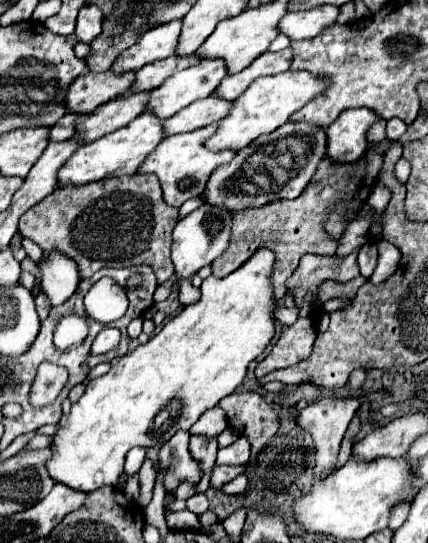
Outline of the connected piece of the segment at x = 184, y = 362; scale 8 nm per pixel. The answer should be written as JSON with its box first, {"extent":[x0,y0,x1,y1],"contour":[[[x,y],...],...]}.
{"extent":[47,248,277,492],"contour":[[[259,248],[241,268],[231,276],[217,280],[209,276],[201,284],[201,298],[195,304],[185,306],[175,318],[171,318],[147,344],[137,346],[133,352],[115,360],[111,370],[85,388],[79,402],[71,406],[69,416],[63,416],[61,430],[53,436],[53,458],[47,470],[53,480],[63,482],[75,490],[93,492],[101,486],[115,486],[123,472],[125,454],[133,446],[165,444],[177,430],[189,430],[199,416],[217,406],[217,402],[237,390],[247,376],[247,366],[267,348],[275,334],[275,310],[277,300],[273,296],[273,264],[275,252]]]}

